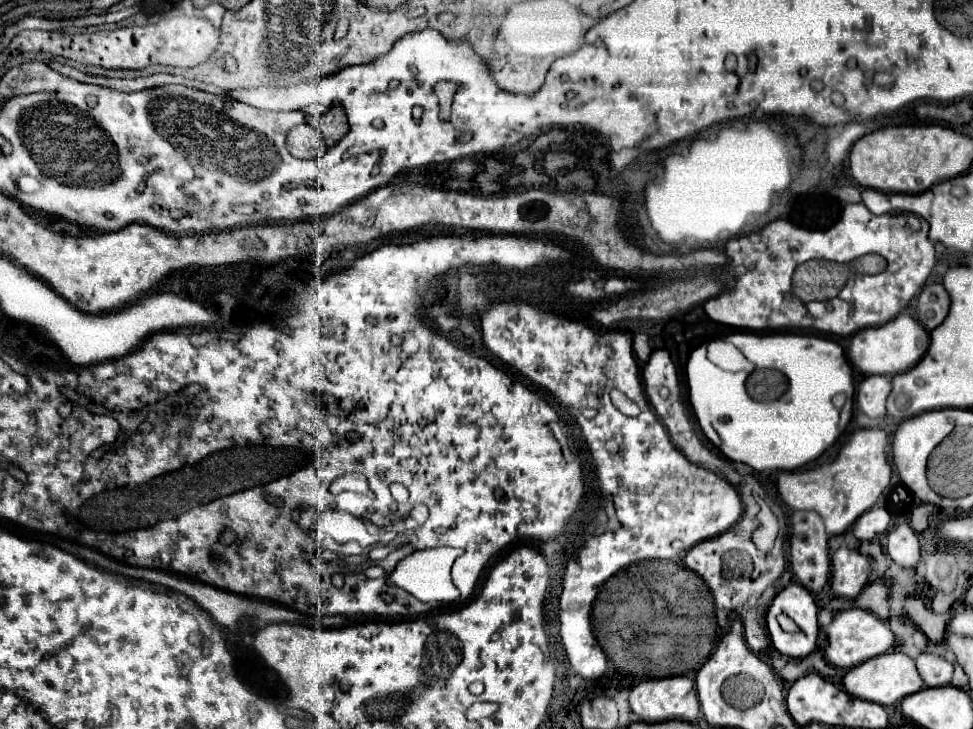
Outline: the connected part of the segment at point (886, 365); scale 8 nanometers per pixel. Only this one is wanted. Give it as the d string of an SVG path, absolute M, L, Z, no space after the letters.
M897 316L883 326L863 328L853 334L847 356L849 362L863 374L881 374L881 376L895 376L901 372L911 370L927 352L929 348L929 332L911 316Z

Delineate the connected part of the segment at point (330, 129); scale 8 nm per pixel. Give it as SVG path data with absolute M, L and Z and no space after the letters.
M337 112L337 114L323 114L321 116L321 126L319 126L319 134L325 138L325 142L329 146L337 144L345 134L349 132L349 124L347 124L347 118L343 112Z

